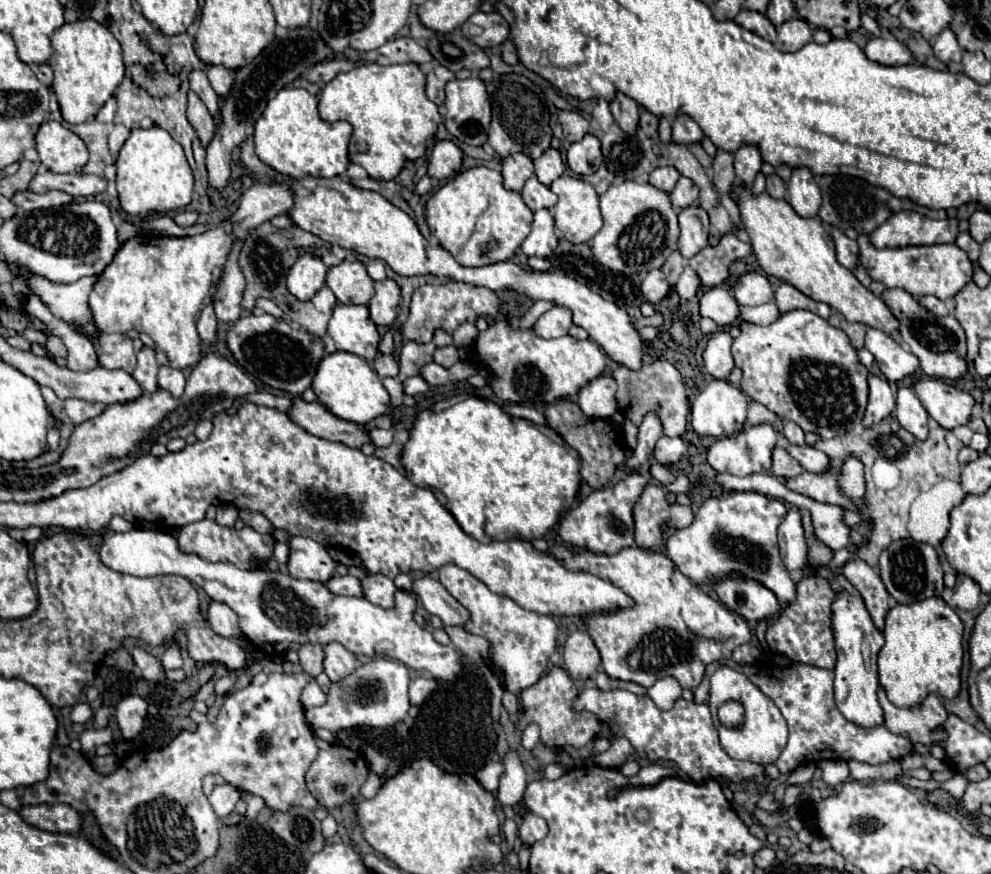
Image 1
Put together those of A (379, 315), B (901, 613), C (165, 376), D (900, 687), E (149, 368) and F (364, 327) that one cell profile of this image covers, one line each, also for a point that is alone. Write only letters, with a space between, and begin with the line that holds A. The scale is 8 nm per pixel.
A
B D
C
E
F

